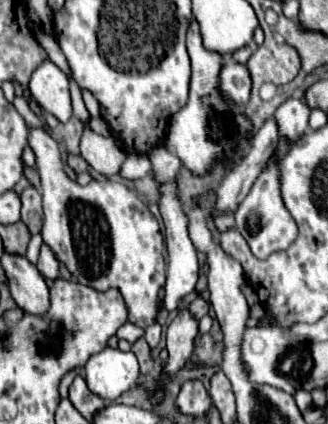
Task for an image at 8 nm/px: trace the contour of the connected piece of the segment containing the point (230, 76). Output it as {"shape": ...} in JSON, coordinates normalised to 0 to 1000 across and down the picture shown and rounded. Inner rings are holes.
{"shape":[[[726,146],[683,151],[677,175],[671,175],[671,203],[677,203],[677,217],[707,241],[726,241],[732,250],[756,245],[768,189],[762,170],[756,170],[756,160],[744,151],[726,151]]]}

